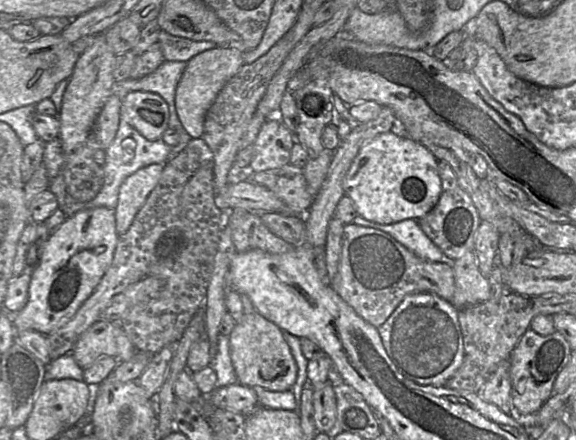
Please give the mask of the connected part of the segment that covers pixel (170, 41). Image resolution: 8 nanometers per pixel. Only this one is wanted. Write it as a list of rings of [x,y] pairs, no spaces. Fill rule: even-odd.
[[[162,29],[157,43],[161,48],[164,61],[181,61],[186,63],[204,51],[219,47],[210,41],[193,41],[173,36]]]

